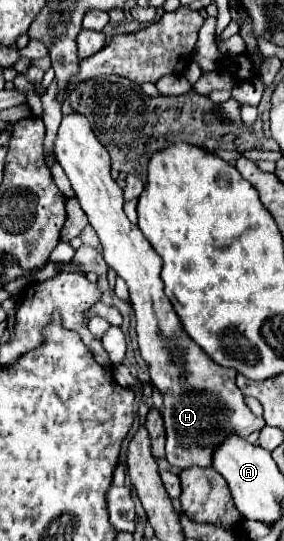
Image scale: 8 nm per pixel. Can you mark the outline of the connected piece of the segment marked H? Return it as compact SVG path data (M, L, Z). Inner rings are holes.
M72 111L62 117L56 141L54 141L54 157L62 165L64 173L68 175L76 197L88 215L90 225L96 229L100 243L104 247L104 261L112 267L130 289L130 303L136 313L136 331L138 331L138 345L142 359L150 367L150 381L162 391L164 395L164 423L166 423L166 459L170 465L184 469L184 467L208 467L210 455L228 433L238 431L242 437L248 437L252 431L262 429L266 423L264 419L252 415L246 407L240 389L236 387L236 371L226 369L214 363L194 341L186 337L182 331L180 319L174 313L168 297L164 295L164 283L160 279L162 259L160 255L148 245L142 231L132 225L122 209L122 189L110 177L110 155L96 139L88 119ZM164 335L168 341L178 341L186 351L186 367L180 369L172 363L166 343L160 339Z

